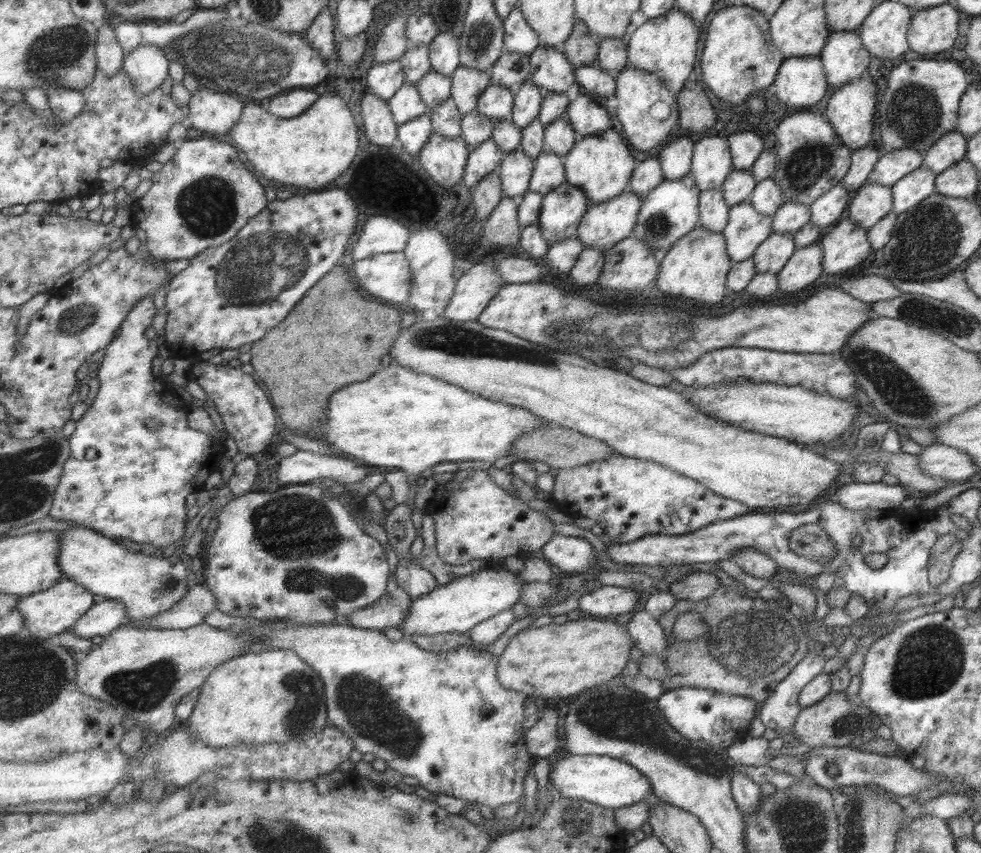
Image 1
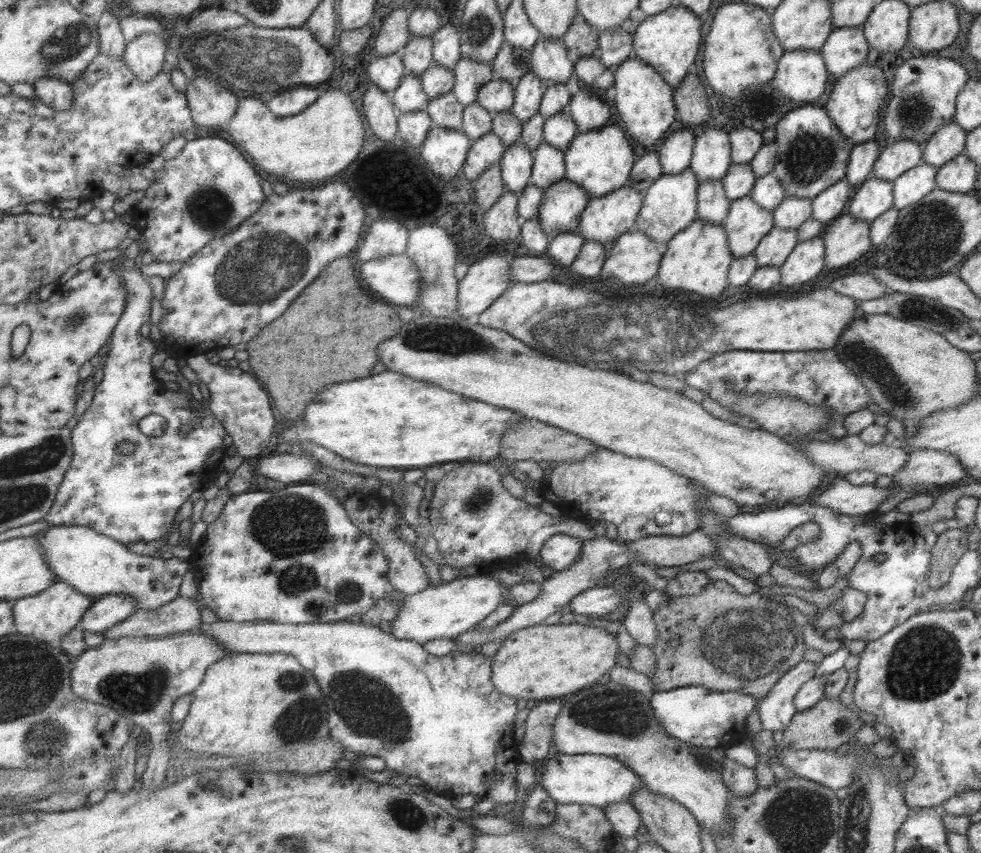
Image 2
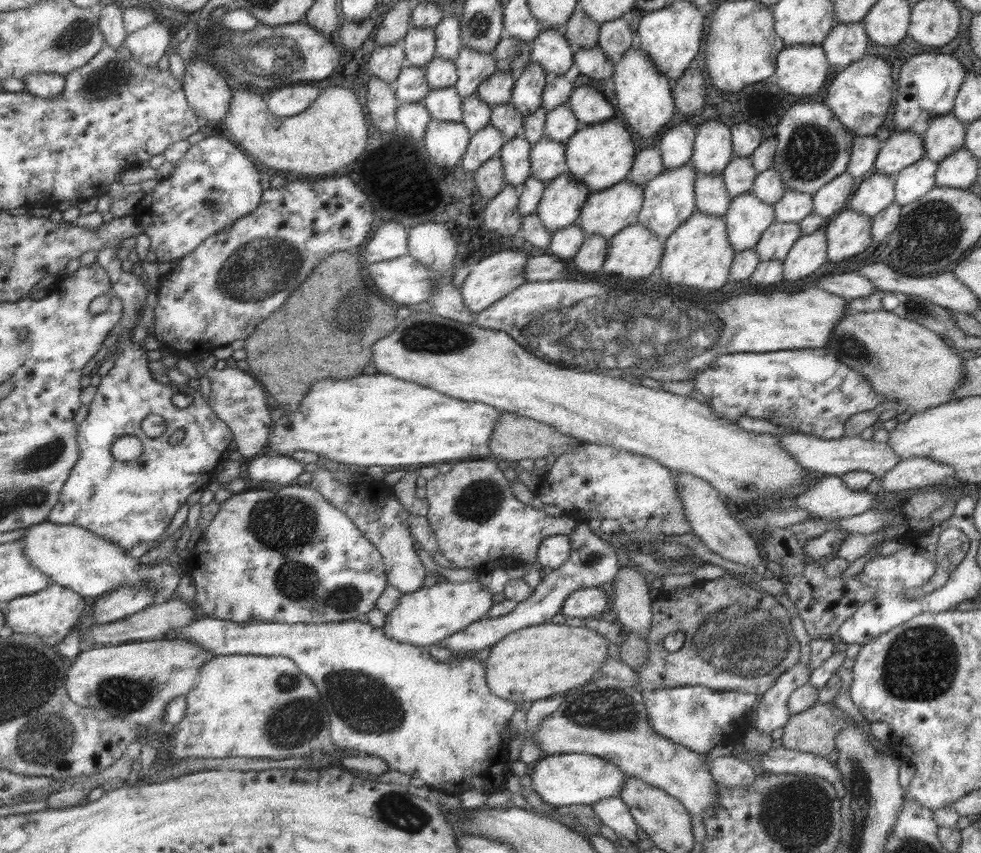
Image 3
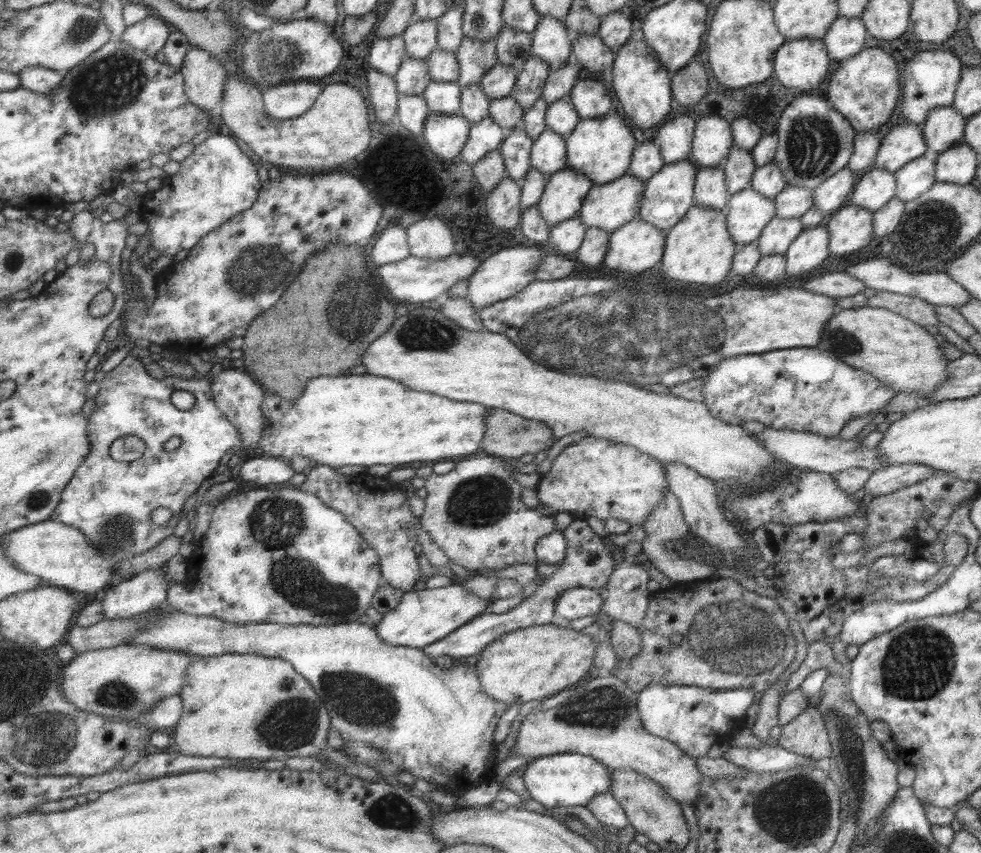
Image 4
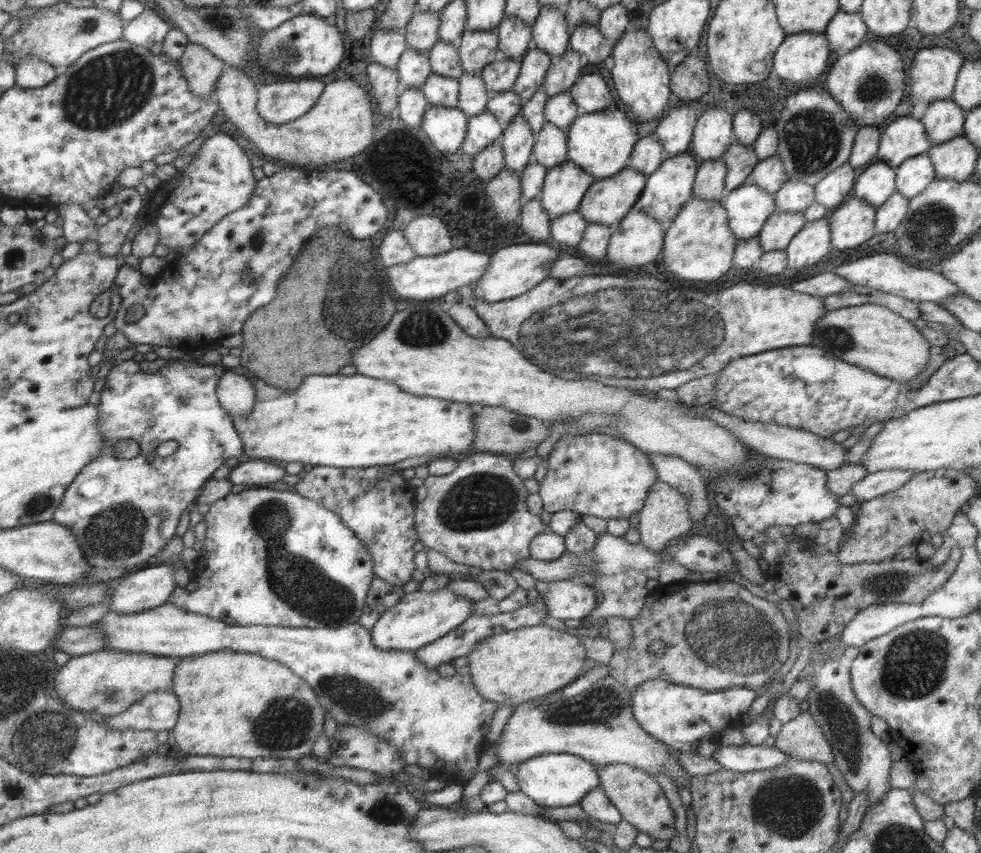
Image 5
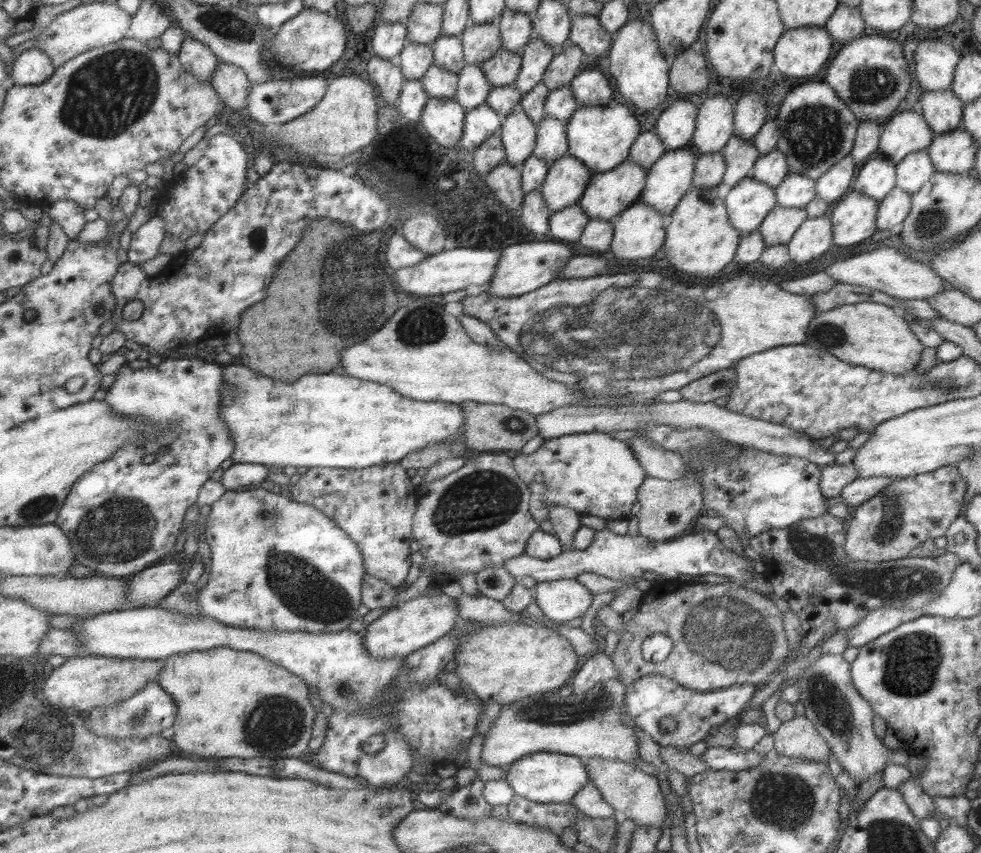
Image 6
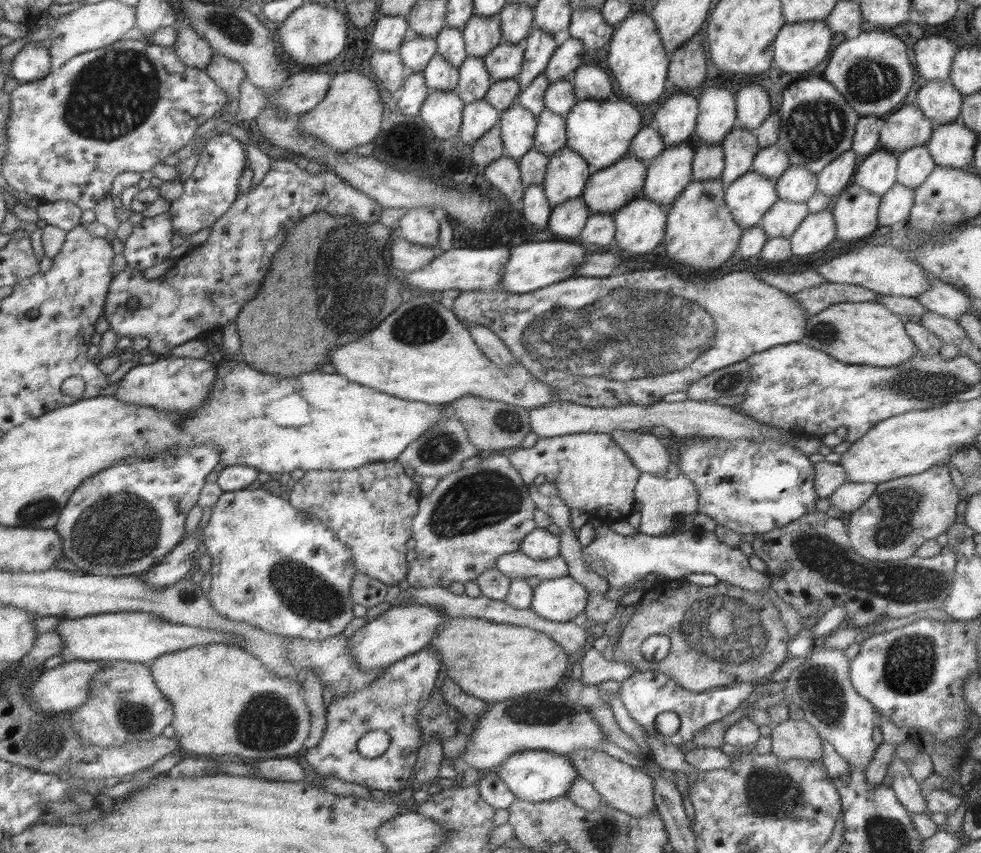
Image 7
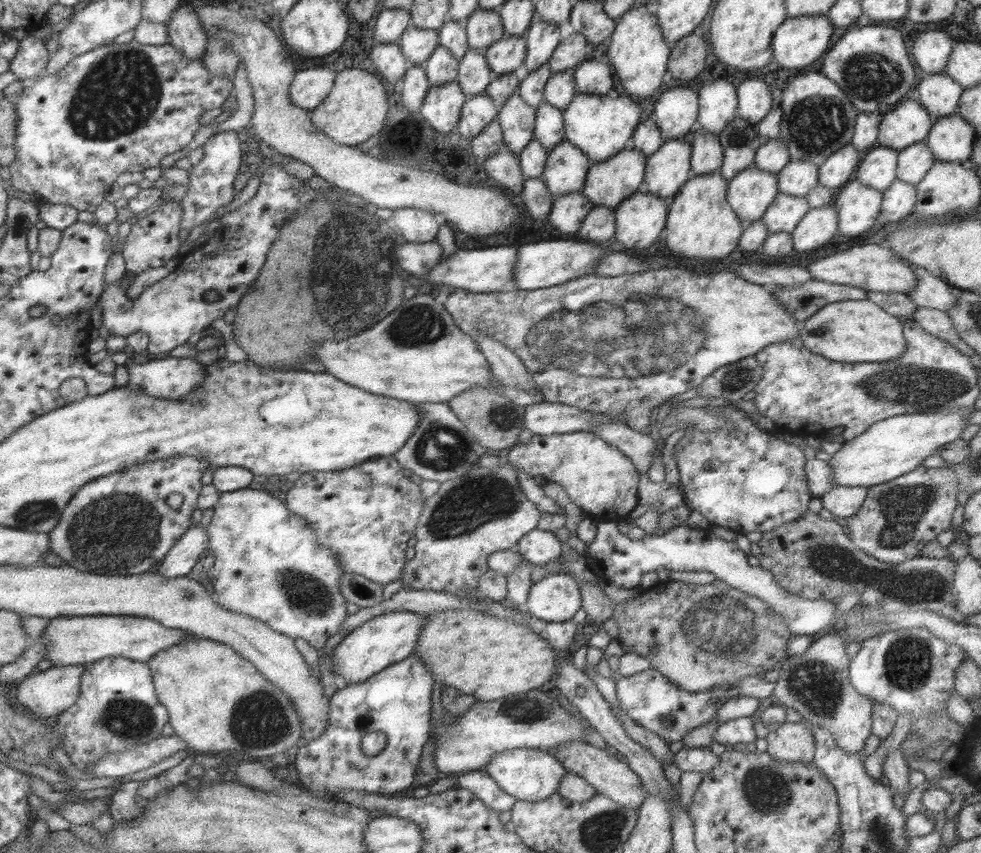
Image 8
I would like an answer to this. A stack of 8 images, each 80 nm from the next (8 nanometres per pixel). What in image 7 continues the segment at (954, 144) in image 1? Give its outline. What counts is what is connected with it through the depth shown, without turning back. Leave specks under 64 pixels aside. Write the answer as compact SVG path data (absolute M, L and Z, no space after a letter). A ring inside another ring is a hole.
M950 79L926 81L916 91L913 104L937 128L941 124L949 124L959 119L962 97Z

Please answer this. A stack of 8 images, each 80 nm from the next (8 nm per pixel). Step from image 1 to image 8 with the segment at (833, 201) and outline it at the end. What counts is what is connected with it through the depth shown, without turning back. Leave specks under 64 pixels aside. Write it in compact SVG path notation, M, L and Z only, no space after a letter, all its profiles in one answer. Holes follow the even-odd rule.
M845 144L837 152L833 152L833 155L827 156L818 166L818 185L834 191L846 184L853 178L861 155L851 144Z

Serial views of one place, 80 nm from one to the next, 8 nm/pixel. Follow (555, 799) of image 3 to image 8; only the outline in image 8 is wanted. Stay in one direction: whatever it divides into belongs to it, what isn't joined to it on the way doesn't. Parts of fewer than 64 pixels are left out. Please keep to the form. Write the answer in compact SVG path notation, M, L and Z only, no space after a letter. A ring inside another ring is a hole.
M525 747L512 748L493 755L488 763L484 764L483 769L501 790L504 790L516 800L527 802L535 802L555 793L560 778L566 771L548 751Z

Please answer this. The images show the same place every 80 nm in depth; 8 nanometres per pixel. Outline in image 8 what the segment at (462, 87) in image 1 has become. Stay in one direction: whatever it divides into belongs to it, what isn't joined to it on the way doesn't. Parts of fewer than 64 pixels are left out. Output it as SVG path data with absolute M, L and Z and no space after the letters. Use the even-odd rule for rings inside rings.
M479 6L467 17L464 29L468 46L483 51L505 34L499 13Z

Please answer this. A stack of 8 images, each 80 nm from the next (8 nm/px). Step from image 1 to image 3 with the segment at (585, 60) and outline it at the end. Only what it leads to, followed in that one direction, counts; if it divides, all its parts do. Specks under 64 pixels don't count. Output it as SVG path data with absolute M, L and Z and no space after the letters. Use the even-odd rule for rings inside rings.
M578 2L564 26L563 36L573 48L589 48L598 41L599 23L591 20Z

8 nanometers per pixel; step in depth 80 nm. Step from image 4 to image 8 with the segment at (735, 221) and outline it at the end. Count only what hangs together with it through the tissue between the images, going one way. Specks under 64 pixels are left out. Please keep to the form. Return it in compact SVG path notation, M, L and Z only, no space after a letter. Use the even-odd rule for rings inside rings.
M749 165L728 181L726 199L744 225L760 219L778 194L777 176Z

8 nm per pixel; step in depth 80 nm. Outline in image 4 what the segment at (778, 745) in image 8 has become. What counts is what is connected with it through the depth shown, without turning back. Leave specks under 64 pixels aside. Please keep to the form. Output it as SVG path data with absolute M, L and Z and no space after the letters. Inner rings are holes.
M805 707L797 717L793 718L788 724L785 724L782 727L780 736L777 738L777 744L789 752L811 758L816 762L824 763L832 756L832 748L827 737L827 731L823 727L821 715L819 715L819 712L814 707Z

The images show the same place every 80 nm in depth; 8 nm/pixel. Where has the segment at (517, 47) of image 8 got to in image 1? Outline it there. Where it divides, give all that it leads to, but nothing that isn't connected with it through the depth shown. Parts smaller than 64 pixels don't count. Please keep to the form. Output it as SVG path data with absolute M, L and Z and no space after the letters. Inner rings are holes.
M490 82L480 92L475 110L487 116L491 122L511 121L513 97L513 93L508 88Z

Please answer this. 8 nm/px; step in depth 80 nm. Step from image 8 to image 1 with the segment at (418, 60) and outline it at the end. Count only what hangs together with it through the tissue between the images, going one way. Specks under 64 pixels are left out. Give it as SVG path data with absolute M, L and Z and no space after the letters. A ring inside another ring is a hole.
M404 82L386 101L396 126L426 114L425 104L421 102L416 83Z

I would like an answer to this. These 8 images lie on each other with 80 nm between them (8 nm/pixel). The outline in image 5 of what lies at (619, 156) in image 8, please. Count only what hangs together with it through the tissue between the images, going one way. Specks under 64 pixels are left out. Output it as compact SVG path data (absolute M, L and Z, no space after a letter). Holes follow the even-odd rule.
M627 166L615 176L595 180L577 209L588 223L615 225L634 206L645 184L646 176Z

